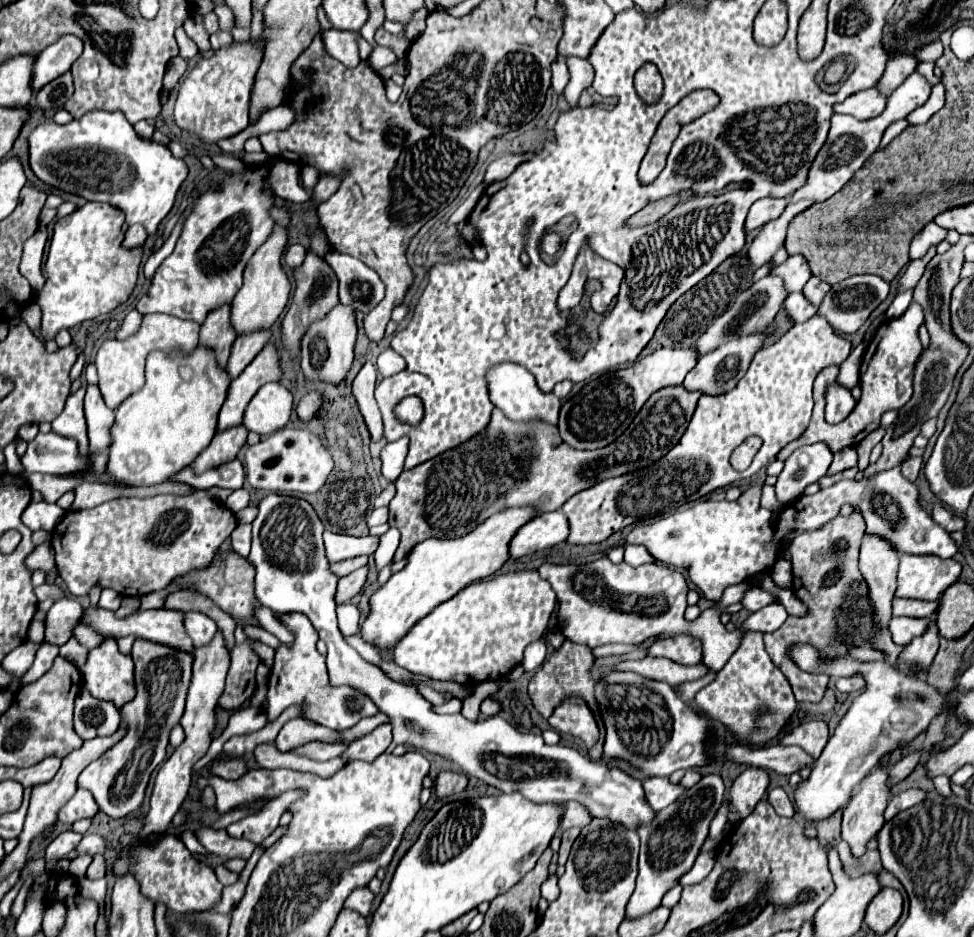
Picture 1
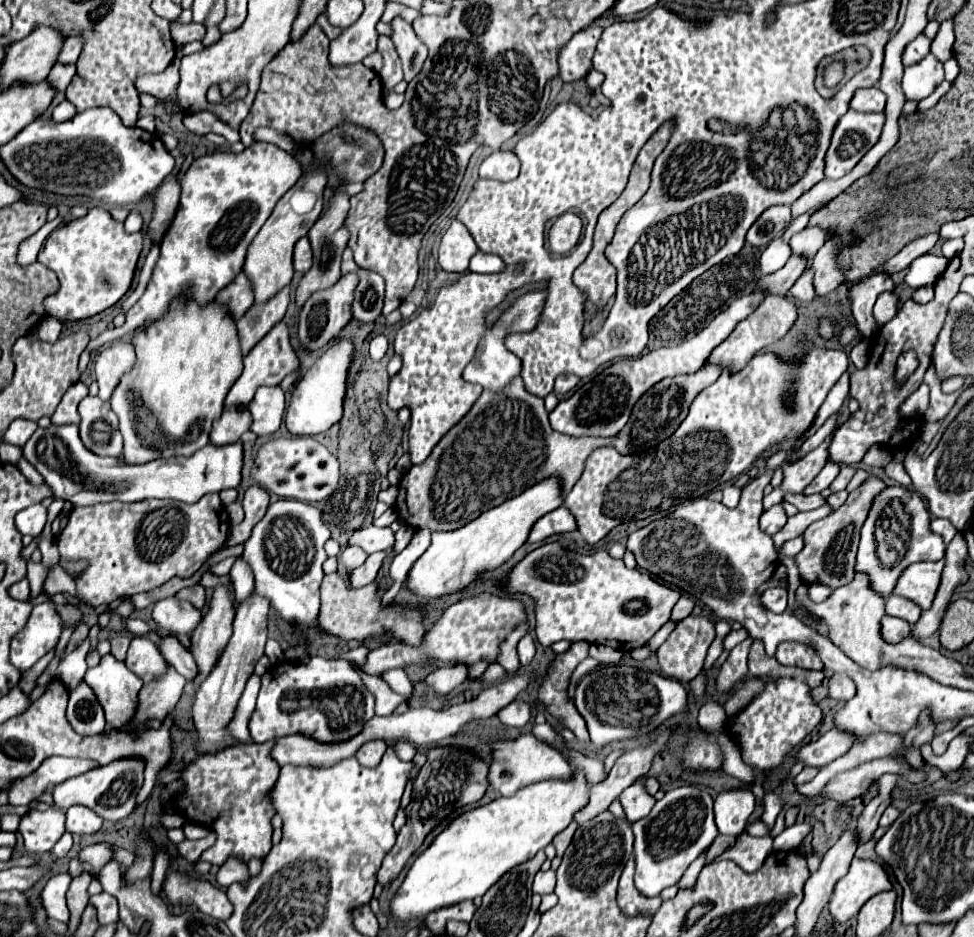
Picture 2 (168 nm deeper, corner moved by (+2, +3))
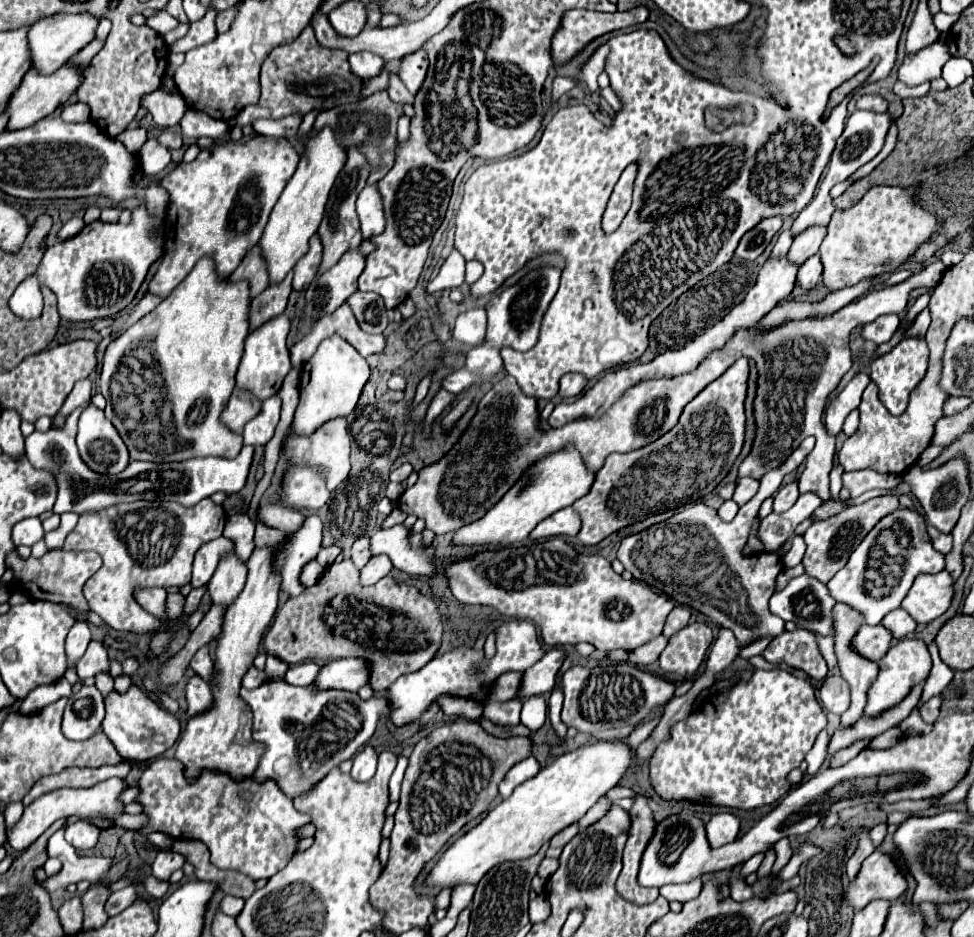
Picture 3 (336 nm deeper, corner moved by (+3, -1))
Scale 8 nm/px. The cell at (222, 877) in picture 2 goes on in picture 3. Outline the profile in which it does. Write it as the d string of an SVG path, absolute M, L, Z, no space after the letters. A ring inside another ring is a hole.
M226 895L224 901L222 901L222 911L230 917L238 917L242 907L244 907L244 901L238 899L238 897L232 897L232 895Z

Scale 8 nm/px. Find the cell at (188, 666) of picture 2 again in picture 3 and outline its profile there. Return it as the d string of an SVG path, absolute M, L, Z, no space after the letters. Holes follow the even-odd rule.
M198 675L190 677L190 681L188 681L186 699L188 699L188 717L196 717L214 705L212 689Z

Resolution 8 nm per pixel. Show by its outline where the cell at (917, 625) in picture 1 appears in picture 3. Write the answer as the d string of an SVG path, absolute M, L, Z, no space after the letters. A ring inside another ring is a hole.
M862 625L852 639L852 649L870 661L880 661L892 643L892 635L882 627Z

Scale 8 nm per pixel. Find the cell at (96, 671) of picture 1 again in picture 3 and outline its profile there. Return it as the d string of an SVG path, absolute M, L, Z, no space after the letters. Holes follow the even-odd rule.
M132 685L124 695L112 691L106 697L106 717L102 721L102 731L116 747L122 761L144 763L144 761L156 759L176 743L180 735L180 723L174 715L170 715L158 703L154 703L144 691Z

